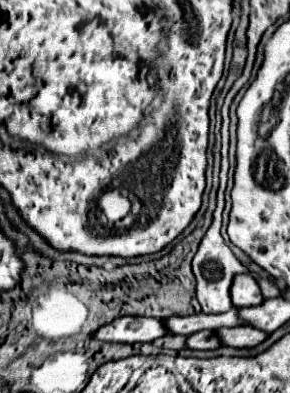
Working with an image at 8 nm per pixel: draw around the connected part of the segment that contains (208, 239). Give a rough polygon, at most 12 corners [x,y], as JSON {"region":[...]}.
{"region":[[221,208],[193,258],[203,314],[233,308],[229,282],[247,272],[221,238]]}

